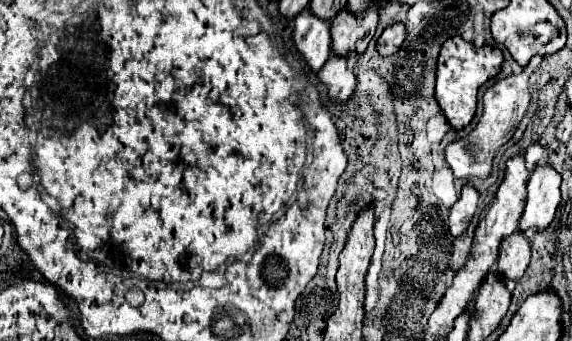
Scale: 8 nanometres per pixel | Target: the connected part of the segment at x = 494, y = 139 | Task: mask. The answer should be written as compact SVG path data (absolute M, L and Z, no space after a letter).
M535 55L535 57L531 57L529 65L523 67L523 71L519 75L509 75L505 79L499 79L493 87L489 87L483 95L483 115L481 115L477 127L469 135L465 135L445 147L447 163L453 169L453 175L457 179L465 179L465 177L473 177L473 175L487 177L491 173L491 163L493 163L495 151L511 139L511 135L515 133L519 121L523 119L523 115L529 107L531 95L527 91L527 79L539 63L541 63L541 57Z

